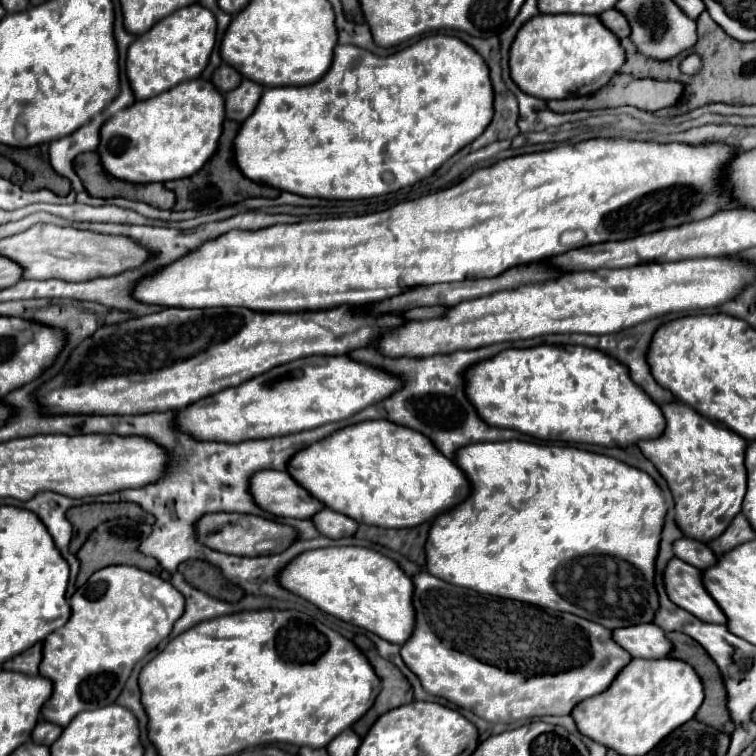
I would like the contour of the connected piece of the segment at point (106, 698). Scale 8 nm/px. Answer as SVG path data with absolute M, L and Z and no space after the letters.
M106 566L70 598L70 620L46 636L40 676L52 680L54 692L42 706L46 722L66 728L84 710L114 704L134 664L152 652L184 614L184 596L166 580L134 566Z

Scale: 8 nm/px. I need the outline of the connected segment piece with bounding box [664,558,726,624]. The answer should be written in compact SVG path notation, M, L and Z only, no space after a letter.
M678 558L668 560L664 570L664 588L668 598L702 622L726 624L724 612L702 586L702 572Z

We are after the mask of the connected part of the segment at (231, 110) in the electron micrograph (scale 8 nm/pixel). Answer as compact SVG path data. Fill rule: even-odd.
M242 80L238 88L224 94L226 98L226 118L234 122L244 122L256 108L262 96L262 86L252 80Z

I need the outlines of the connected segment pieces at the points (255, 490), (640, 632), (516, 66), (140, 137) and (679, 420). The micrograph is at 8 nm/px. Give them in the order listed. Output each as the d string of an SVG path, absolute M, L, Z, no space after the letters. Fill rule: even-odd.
M262 470L250 476L250 492L258 508L280 518L312 518L324 508L288 472Z
M634 624L634 626L626 626L626 628L616 628L616 630L612 630L612 638L616 644L626 648L626 652L630 652L632 658L662 658L662 656L668 656L668 652L670 652L666 634L656 624Z
M538 14L516 34L510 48L510 76L516 86L542 100L586 96L596 92L622 66L622 46L612 32L602 28L598 16Z
M196 78L174 86L162 96L138 100L116 112L100 128L98 156L102 168L124 182L150 184L188 178L216 152L222 134L222 94L212 82Z
M668 402L660 404L660 410L666 418L664 434L654 440L640 440L638 448L668 480L676 502L678 528L684 536L710 542L730 526L742 508L746 494L746 440L742 440L736 432L700 416L688 404Z

